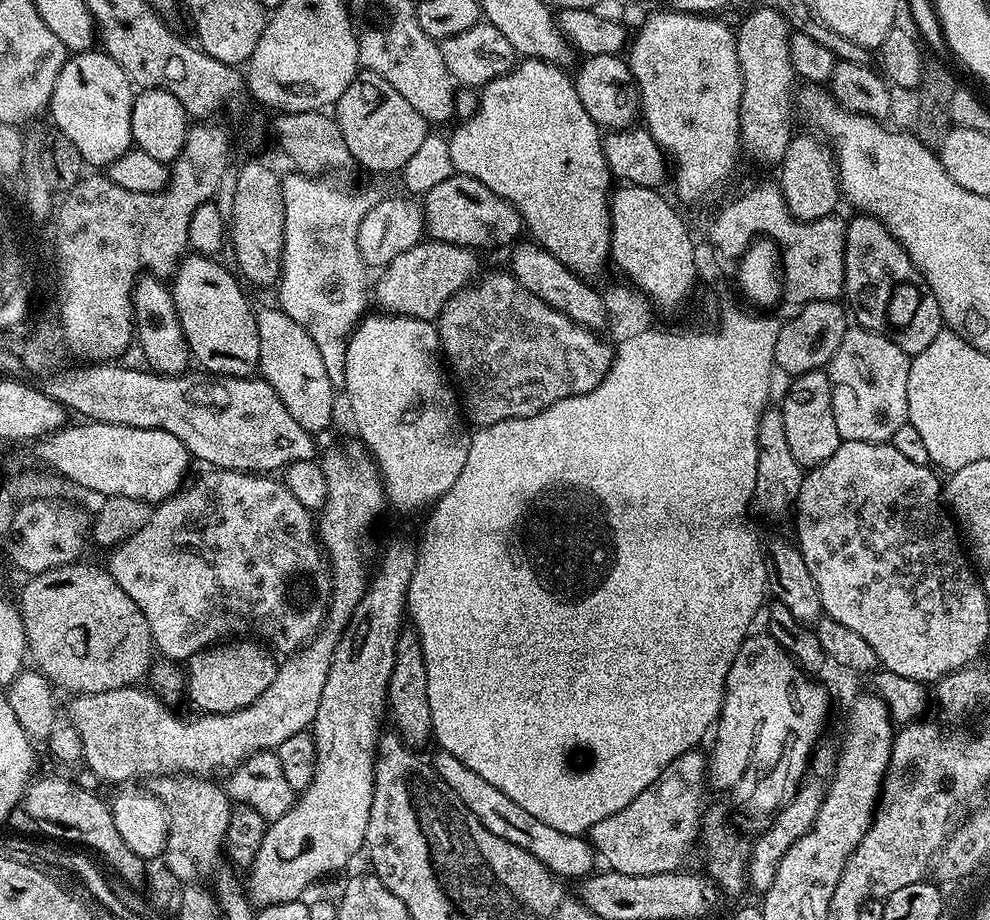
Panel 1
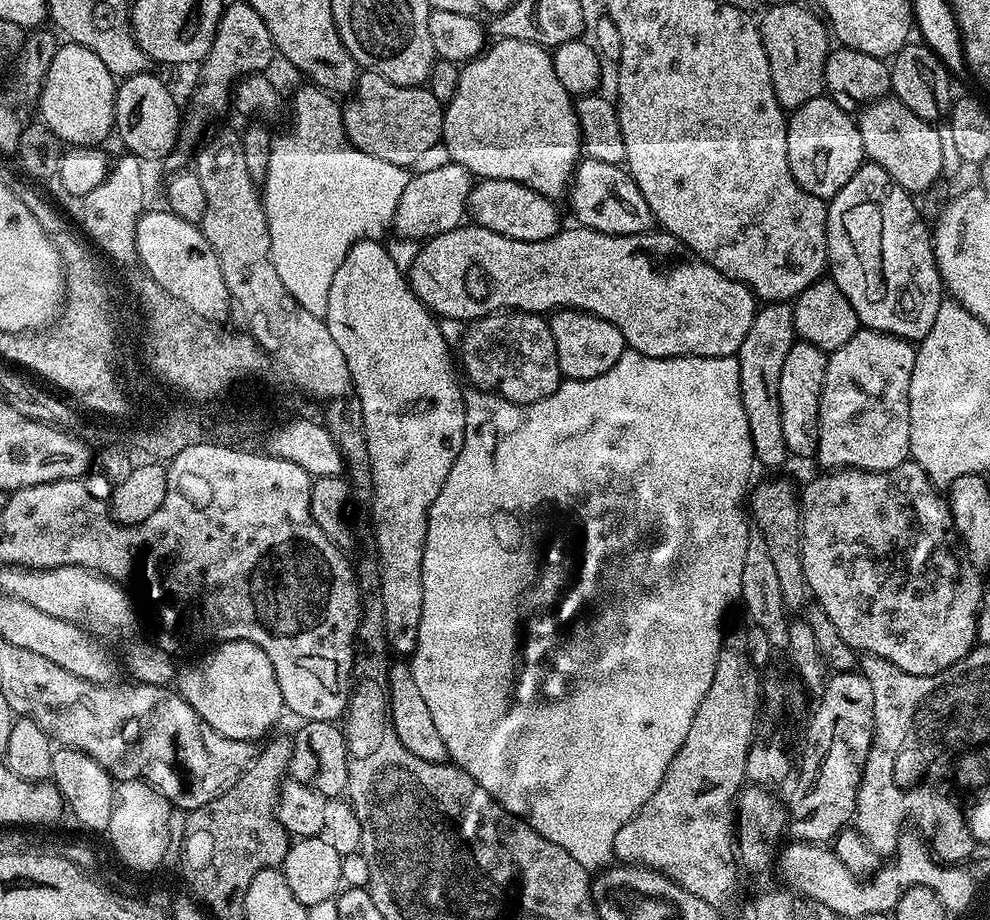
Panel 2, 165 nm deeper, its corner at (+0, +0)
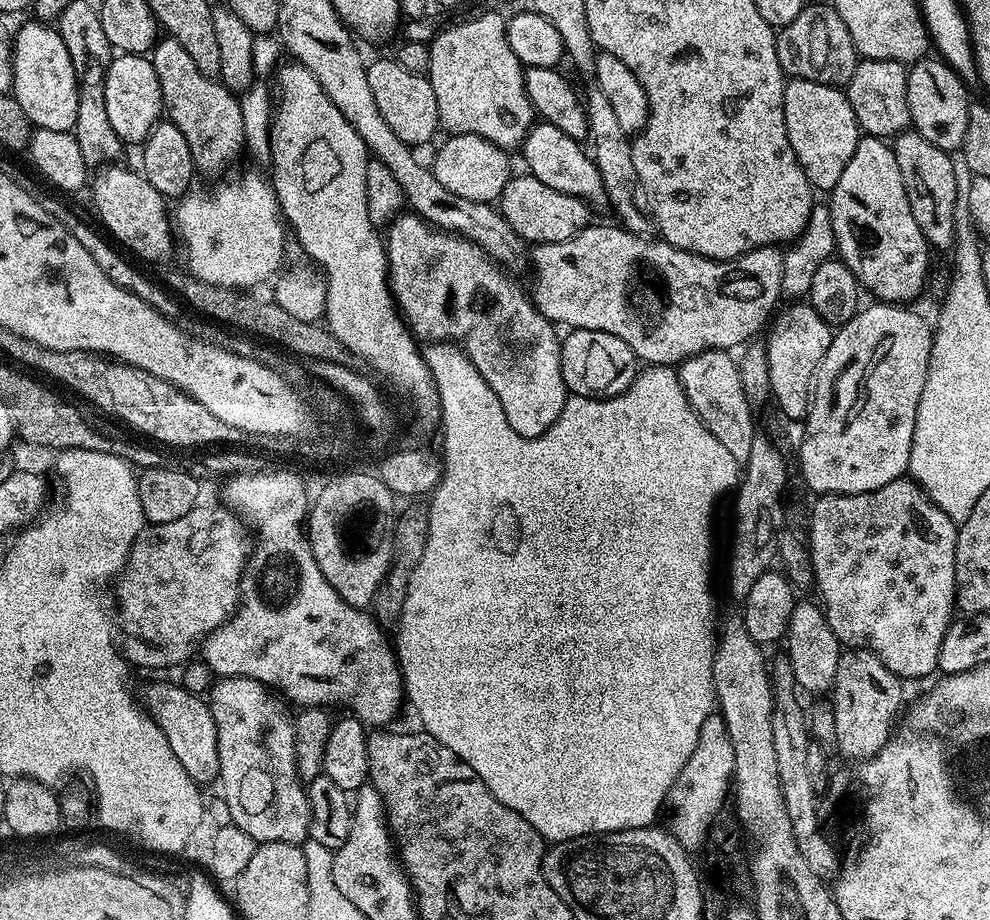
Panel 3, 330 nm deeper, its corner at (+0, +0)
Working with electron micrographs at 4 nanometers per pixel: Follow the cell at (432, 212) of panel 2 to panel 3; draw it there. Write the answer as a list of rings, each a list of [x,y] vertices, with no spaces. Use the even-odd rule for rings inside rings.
[[[455,134],[447,137],[448,141],[436,152],[436,161],[430,164],[432,173],[451,190],[462,198],[470,198],[470,202],[492,204],[499,201],[502,190],[514,175],[512,164],[508,161],[509,153],[505,149],[491,144],[486,138],[474,134]]]

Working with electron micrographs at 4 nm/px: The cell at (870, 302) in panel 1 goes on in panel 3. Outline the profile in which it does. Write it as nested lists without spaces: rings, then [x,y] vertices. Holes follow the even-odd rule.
[[[861,135],[858,146],[854,146],[854,158],[846,162],[846,170],[842,170],[842,178],[831,188],[830,196],[836,252],[850,266],[861,289],[865,293],[873,292],[876,295],[873,297],[880,302],[912,302],[908,300],[923,290],[928,276],[930,245],[922,230],[918,230],[918,222],[914,222],[908,187],[902,182],[902,170],[898,170],[898,158],[894,158],[891,143],[879,136]]]

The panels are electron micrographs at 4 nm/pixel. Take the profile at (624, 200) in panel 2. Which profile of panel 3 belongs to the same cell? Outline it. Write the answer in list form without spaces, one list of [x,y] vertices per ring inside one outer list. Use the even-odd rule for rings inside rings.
[[[536,122],[523,142],[522,153],[524,152],[524,160],[528,163],[527,171],[534,178],[538,178],[538,182],[546,182],[550,190],[576,196],[592,206],[600,203],[603,205],[606,195],[600,172],[591,155],[580,148],[583,148],[581,141],[570,138],[570,134],[562,134],[558,126]]]

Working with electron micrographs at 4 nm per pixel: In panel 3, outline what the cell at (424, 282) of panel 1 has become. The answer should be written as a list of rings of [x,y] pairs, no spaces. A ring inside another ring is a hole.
[[[593,223],[591,226],[583,228],[572,240],[535,245],[536,281],[533,282],[532,288],[530,287],[532,303],[535,304],[537,310],[545,318],[557,326],[568,324],[567,327],[569,329],[602,330],[606,334],[614,334],[614,338],[622,338],[622,342],[626,342],[626,346],[630,346],[630,350],[634,350],[637,361],[643,362],[645,365],[676,366],[679,365],[681,360],[687,360],[689,356],[696,356],[699,352],[709,352],[710,350],[723,352],[725,350],[739,349],[741,346],[747,345],[755,337],[752,335],[764,323],[765,327],[773,319],[774,313],[781,303],[779,300],[782,300],[782,262],[784,261],[784,252],[779,247],[755,248],[754,251],[743,252],[732,260],[707,260],[704,256],[676,248],[663,238],[647,240],[649,238],[647,235],[629,232],[623,226],[611,228],[608,224],[595,224]]]

